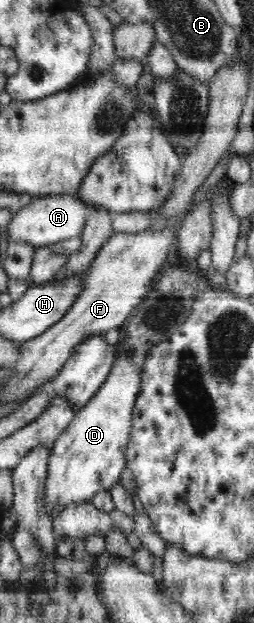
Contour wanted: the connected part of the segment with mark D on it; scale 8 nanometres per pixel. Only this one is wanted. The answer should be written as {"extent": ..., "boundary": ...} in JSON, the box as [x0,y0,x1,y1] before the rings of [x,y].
{"extent":[45,348,142,519],"boundary":[[[118,348],[117,357],[115,363],[113,363],[113,369],[108,378],[105,378],[104,384],[101,385],[101,391],[97,391],[97,395],[93,395],[93,399],[89,399],[89,403],[81,409],[79,412],[75,412],[73,421],[69,424],[69,427],[57,437],[48,461],[48,475],[45,481],[45,506],[49,510],[49,516],[52,519],[52,513],[57,510],[62,510],[66,505],[80,504],[81,502],[91,501],[92,497],[97,495],[99,492],[109,492],[110,489],[117,483],[119,483],[121,473],[126,468],[126,451],[129,443],[130,433],[132,432],[132,419],[134,406],[141,390],[141,378],[142,378],[142,367],[138,367],[138,364],[134,359],[130,359],[126,353],[123,353],[123,348]]]}

